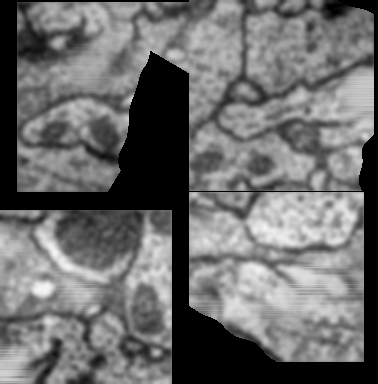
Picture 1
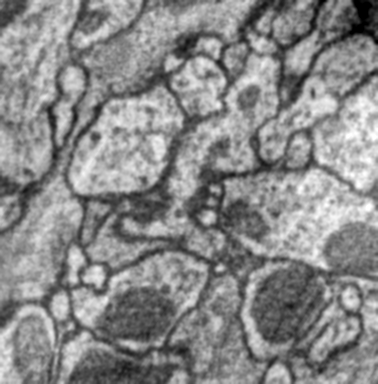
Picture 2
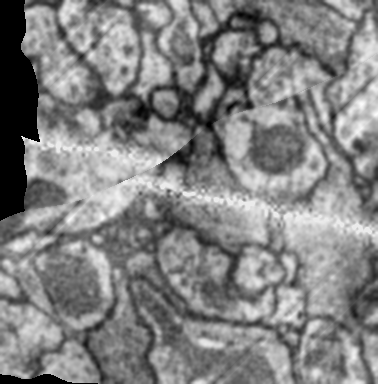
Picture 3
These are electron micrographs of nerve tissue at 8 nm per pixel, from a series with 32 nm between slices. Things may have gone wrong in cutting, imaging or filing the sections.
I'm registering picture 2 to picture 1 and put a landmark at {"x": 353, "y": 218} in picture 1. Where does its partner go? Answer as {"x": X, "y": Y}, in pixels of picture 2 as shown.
{"x": 138, "y": 103}

